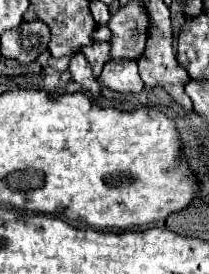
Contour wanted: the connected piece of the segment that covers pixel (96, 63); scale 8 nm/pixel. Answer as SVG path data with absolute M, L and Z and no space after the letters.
M95 42L95 44L91 44L91 46L83 46L83 48L81 48L81 52L85 54L85 58L89 60L89 64L91 64L91 68L93 68L93 76L95 76L95 78L99 78L103 66L111 60L109 50L111 50L111 46L109 46L107 42Z

